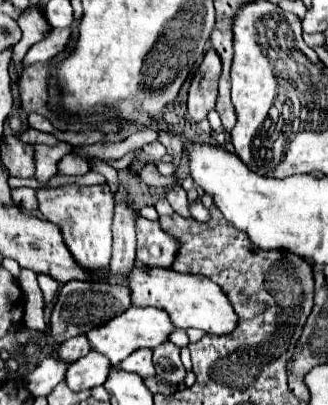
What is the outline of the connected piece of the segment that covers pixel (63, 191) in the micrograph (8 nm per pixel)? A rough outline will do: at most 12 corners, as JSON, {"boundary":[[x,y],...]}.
{"boundary":[[107,185],[37,191],[83,269],[109,269],[115,197]]}

